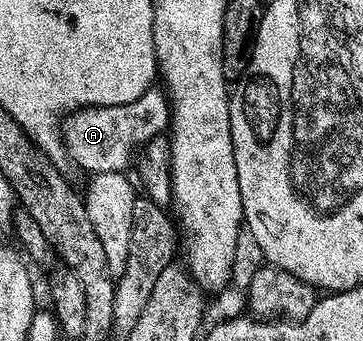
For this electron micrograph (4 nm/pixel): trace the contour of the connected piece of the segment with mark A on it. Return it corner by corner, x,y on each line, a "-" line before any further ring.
154,87
146,91
135,103
126,105
87,105
77,107
64,114
65,122
61,125
61,145
65,153
81,169
86,169
86,174
95,173
119,173
126,170
129,161
129,150
135,145
145,141
152,142
166,132
169,128
171,110
166,97
160,88

